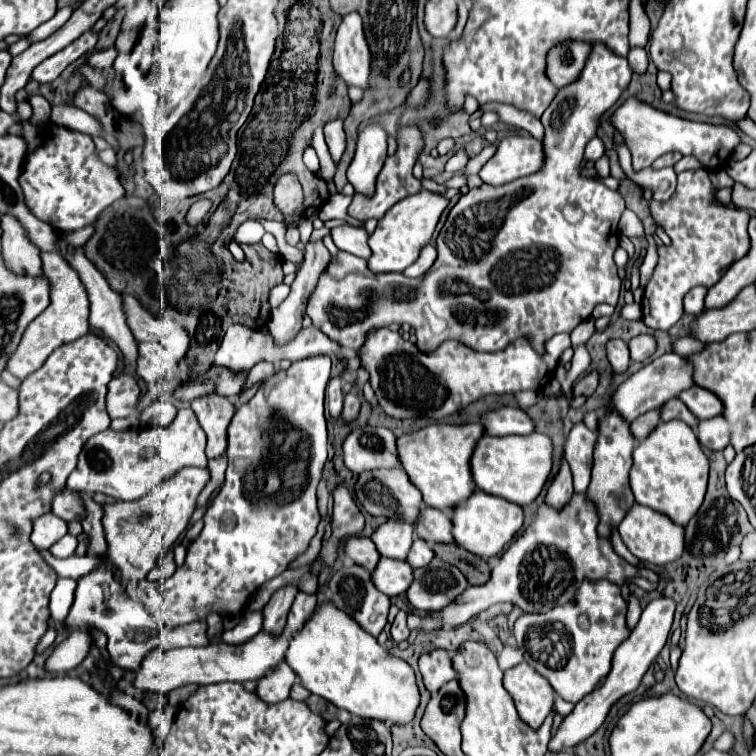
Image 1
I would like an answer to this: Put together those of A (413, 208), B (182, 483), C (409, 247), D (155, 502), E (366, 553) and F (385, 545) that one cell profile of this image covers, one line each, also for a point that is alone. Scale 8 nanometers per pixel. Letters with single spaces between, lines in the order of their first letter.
A C
B D
E
F

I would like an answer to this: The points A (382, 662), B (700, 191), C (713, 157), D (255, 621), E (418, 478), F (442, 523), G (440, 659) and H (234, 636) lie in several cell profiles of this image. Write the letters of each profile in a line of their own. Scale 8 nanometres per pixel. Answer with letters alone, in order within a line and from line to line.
A
B
C
D H
E
F
G

